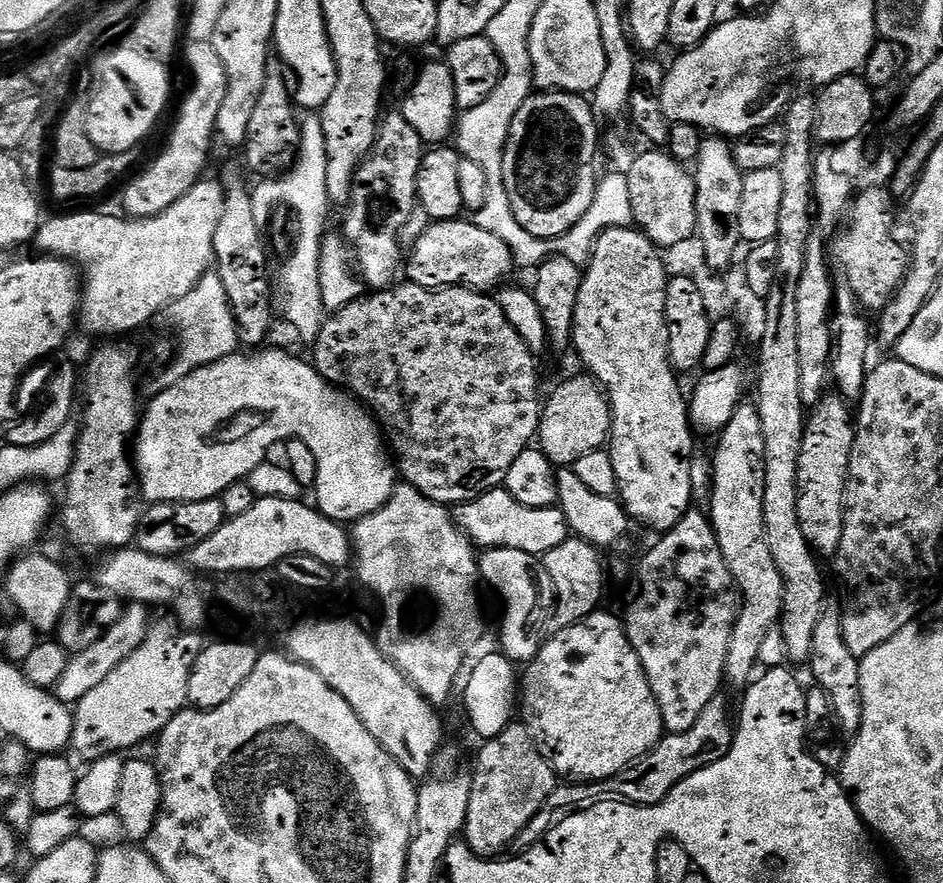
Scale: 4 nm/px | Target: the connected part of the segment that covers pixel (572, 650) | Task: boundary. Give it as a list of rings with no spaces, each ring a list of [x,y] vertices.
[[[605,610],[592,612],[584,620],[572,624],[569,628],[562,628],[553,632],[541,643],[540,652],[533,660],[528,661],[522,672],[522,683],[518,688],[518,712],[522,717],[522,723],[528,727],[528,733],[534,738],[536,749],[550,762],[550,766],[556,771],[557,777],[571,778],[576,782],[599,782],[617,776],[623,768],[629,768],[642,757],[647,756],[655,748],[661,736],[665,735],[662,714],[658,710],[658,702],[654,698],[654,690],[650,690],[650,682],[642,670],[642,662],[634,650],[634,646],[628,637],[628,630],[624,627],[621,617],[611,616]]]

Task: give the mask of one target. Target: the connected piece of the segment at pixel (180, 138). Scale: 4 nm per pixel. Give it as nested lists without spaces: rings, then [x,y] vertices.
[[[193,39],[190,44],[188,68],[196,81],[180,108],[180,117],[172,128],[168,149],[124,192],[123,211],[129,217],[156,216],[164,212],[174,206],[174,202],[178,202],[178,198],[182,198],[182,194],[189,192],[197,180],[205,175],[204,167],[208,164],[212,140],[214,144],[218,106],[222,106],[222,98],[226,98],[226,66],[207,39]]]

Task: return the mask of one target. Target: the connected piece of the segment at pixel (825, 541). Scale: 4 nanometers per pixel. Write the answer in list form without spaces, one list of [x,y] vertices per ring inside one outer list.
[[[825,394],[810,409],[804,425],[802,450],[798,458],[798,522],[802,522],[802,534],[806,534],[806,542],[812,547],[817,557],[839,557],[842,546],[842,526],[844,525],[844,495],[850,470],[850,454],[856,437],[854,412],[849,401],[839,394]]]

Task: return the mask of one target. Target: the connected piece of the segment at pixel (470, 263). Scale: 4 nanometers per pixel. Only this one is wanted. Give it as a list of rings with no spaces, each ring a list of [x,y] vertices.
[[[467,218],[432,222],[407,253],[406,268],[407,264],[407,279],[423,288],[492,290],[503,285],[514,269],[512,255],[502,238],[482,230]]]

